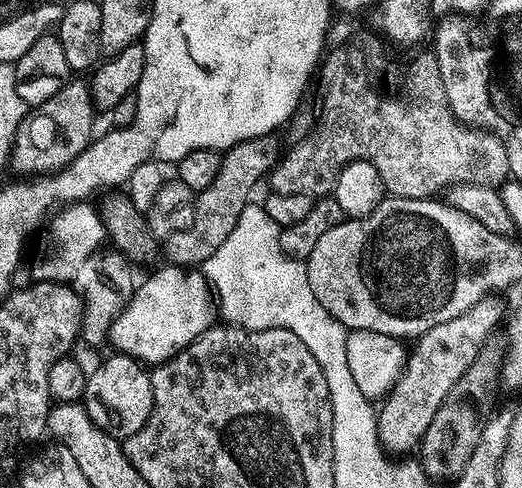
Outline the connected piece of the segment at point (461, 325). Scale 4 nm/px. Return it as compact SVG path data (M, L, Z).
M499 295L482 297L469 311L448 319L446 323L437 323L437 327L429 327L420 337L414 338L412 347L405 357L405 364L391 392L378 406L379 442L391 455L407 455L418 450L425 431L429 431L429 423L433 423L433 415L437 415L437 407L453 391L457 379L469 371L469 363L477 359L481 347L496 332L499 320L503 317L503 300Z

